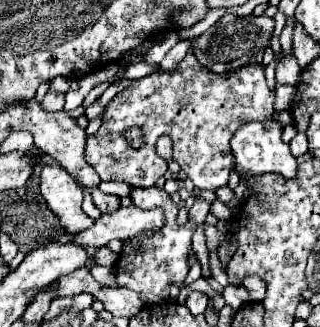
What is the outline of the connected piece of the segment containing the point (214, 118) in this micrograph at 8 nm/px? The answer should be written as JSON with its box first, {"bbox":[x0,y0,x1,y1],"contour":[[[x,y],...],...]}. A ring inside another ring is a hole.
{"bbox":[85,49,275,189],"contour":[[[189,49],[185,59],[173,71],[157,69],[147,77],[133,79],[127,89],[119,91],[109,101],[109,105],[105,107],[99,131],[87,139],[87,149],[85,149],[87,161],[95,165],[95,171],[99,173],[101,181],[117,181],[117,183],[127,183],[131,187],[153,187],[155,181],[163,177],[167,171],[167,161],[157,157],[155,143],[161,135],[169,135],[173,141],[173,161],[179,163],[181,171],[193,181],[193,185],[197,189],[217,189],[227,185],[227,179],[229,179],[229,169],[233,163],[229,141],[233,133],[247,121],[271,119],[273,99],[275,99],[275,93],[269,91],[263,69],[243,67],[227,77],[217,75],[217,73],[211,73],[209,69],[203,69],[203,65],[199,65],[199,61]],[[131,127],[139,127],[143,131],[145,143],[139,149],[133,149],[127,141],[127,131]]]}

